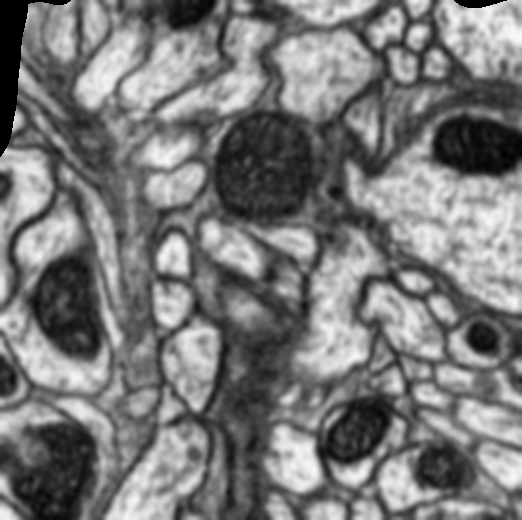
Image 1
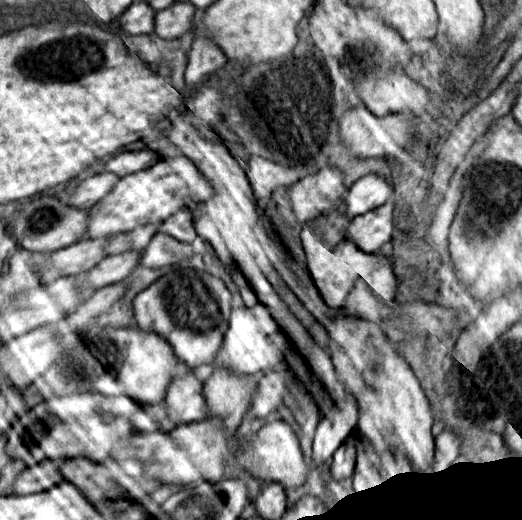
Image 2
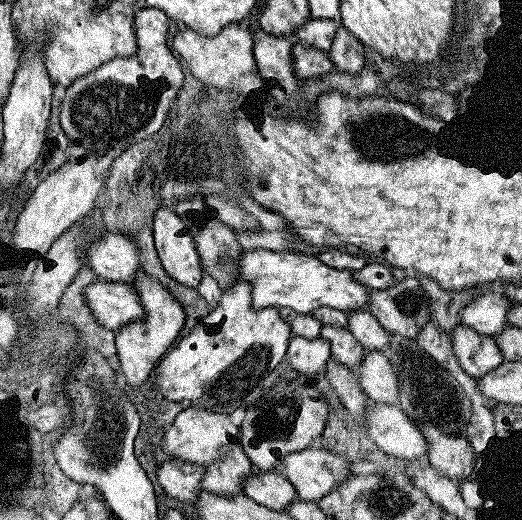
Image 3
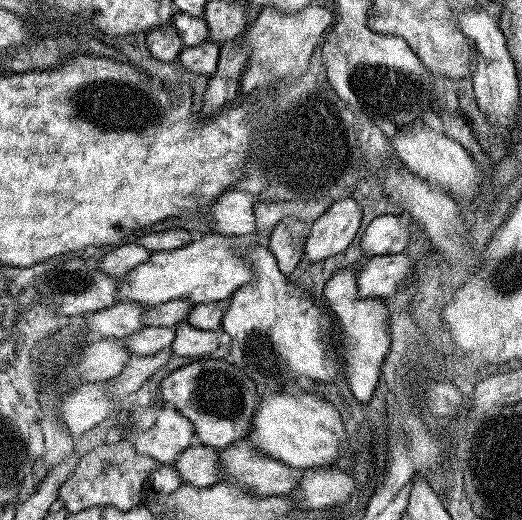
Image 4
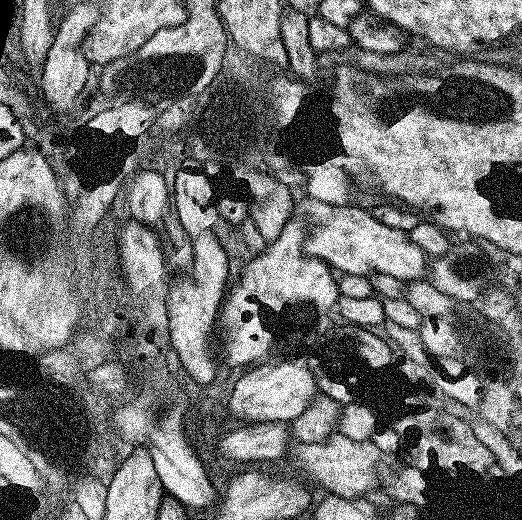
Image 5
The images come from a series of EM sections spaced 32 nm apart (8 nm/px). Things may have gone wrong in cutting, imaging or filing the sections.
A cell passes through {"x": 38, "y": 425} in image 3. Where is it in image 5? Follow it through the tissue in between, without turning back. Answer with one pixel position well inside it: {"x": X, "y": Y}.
{"x": 110, "y": 380}

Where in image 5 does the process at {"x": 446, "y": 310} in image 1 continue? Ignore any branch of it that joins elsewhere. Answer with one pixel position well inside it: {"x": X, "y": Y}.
{"x": 436, "y": 245}

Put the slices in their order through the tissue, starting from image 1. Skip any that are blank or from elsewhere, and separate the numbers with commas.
1, 2, 4, 5, 3

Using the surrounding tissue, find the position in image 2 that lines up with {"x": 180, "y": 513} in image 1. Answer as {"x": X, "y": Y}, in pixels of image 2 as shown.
{"x": 355, "y": 411}

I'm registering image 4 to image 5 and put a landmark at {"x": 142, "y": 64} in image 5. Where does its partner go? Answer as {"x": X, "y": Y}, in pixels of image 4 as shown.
{"x": 417, "y": 79}

